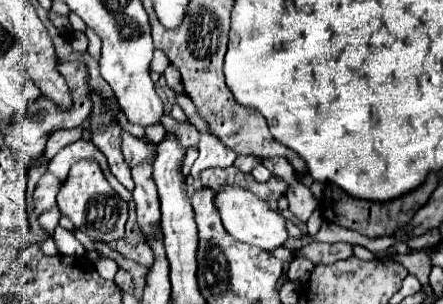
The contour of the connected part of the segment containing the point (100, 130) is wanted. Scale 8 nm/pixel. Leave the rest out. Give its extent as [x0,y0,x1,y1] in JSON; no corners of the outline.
[92,93,134,189]

